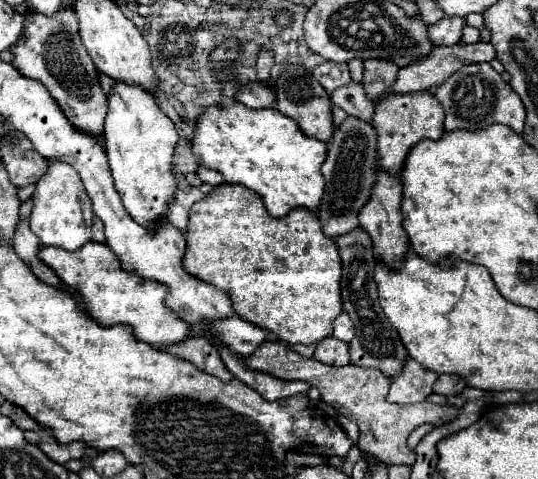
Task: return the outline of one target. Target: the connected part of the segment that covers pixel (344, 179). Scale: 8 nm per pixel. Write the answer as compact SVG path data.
M346 117L346 121L334 131L332 143L328 147L328 157L322 165L322 175L326 179L326 191L322 203L316 211L322 231L336 239L354 227L358 227L358 211L370 197L370 187L374 181L374 169L378 167L378 151L376 151L376 131L370 123Z

